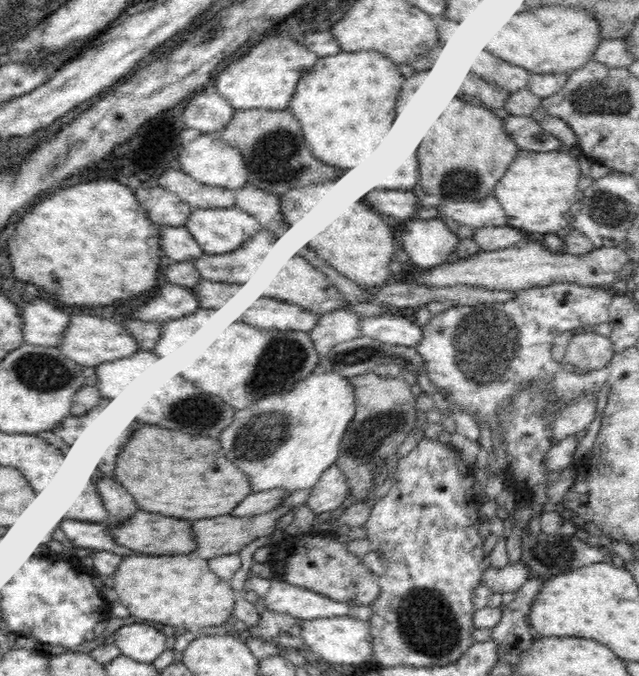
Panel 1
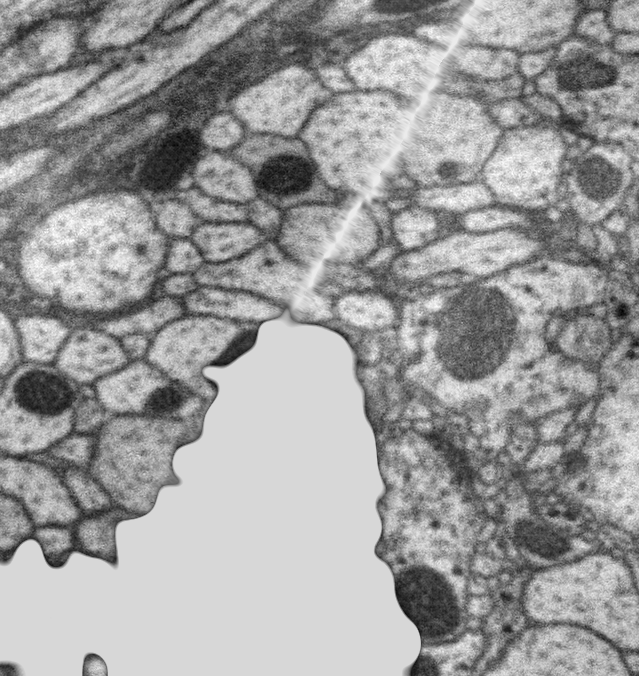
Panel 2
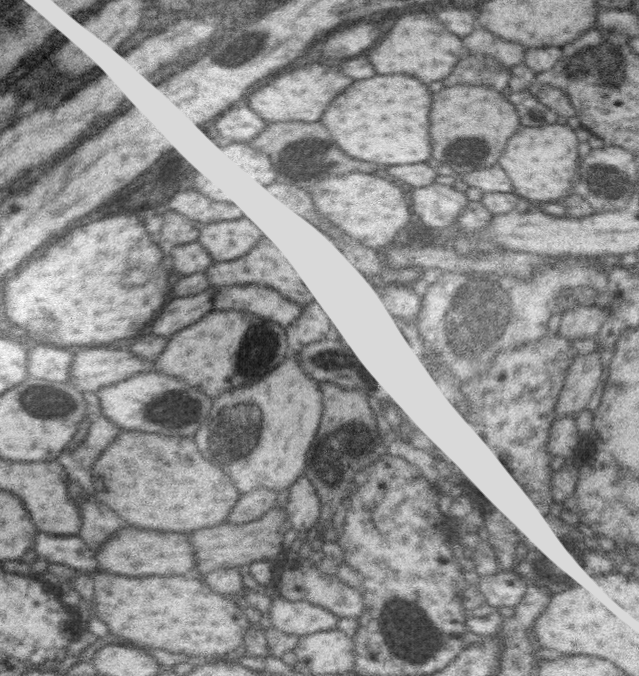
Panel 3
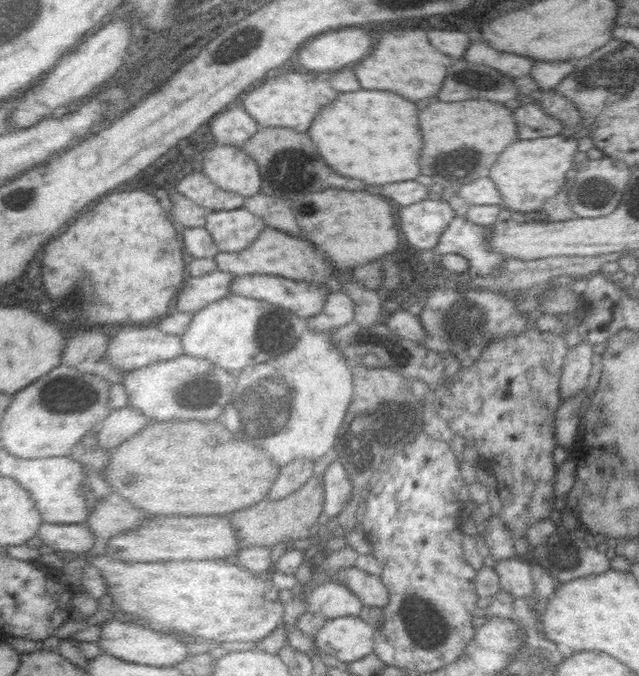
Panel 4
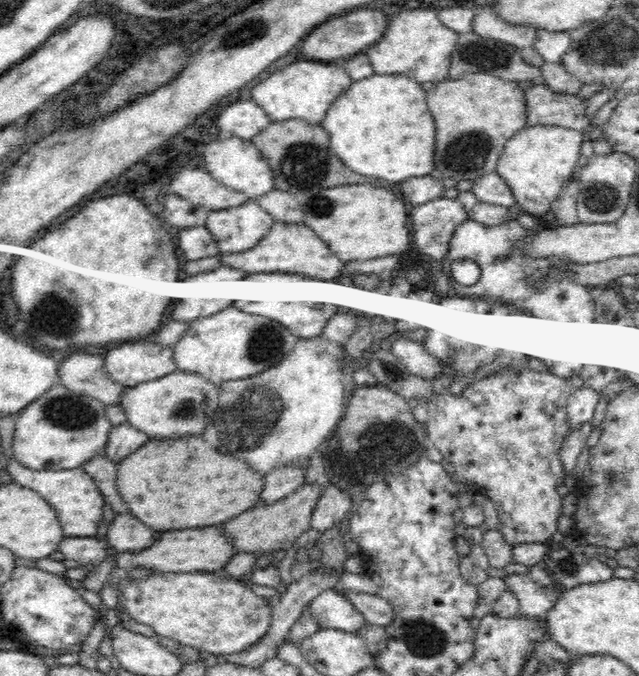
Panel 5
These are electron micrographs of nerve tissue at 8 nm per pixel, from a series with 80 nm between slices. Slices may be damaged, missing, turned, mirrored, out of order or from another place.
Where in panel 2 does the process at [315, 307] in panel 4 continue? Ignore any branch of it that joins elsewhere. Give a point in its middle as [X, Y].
[240, 306]

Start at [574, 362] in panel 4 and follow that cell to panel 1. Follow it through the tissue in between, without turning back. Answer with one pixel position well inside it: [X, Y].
[576, 418]

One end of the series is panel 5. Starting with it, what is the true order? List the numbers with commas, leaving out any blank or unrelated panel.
5, 4, 3, 1, 2

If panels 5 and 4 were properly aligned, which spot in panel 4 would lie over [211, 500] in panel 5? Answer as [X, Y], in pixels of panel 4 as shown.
[235, 487]

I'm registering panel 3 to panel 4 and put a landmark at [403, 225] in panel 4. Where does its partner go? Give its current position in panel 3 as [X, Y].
[421, 206]

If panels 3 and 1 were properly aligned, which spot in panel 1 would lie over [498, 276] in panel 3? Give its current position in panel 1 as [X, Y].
[498, 310]

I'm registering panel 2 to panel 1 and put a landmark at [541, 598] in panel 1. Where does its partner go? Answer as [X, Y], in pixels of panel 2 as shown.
[543, 589]

